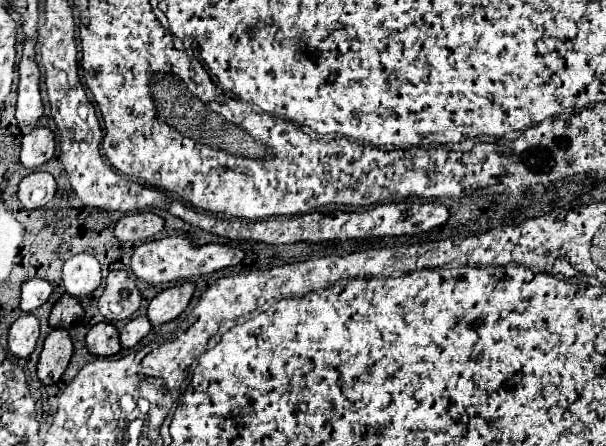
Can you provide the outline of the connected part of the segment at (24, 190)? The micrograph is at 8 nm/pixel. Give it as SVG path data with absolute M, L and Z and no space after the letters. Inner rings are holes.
M31 172L19 182L17 198L25 210L43 208L55 196L57 184L49 172Z

